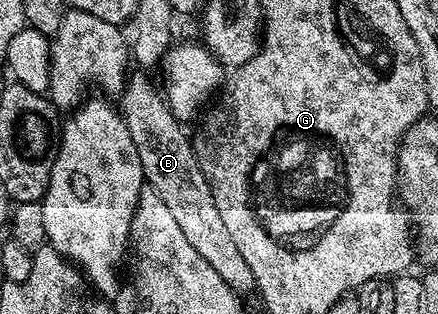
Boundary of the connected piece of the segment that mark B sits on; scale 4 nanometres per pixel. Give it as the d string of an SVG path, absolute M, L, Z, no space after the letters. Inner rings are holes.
M132 71L121 93L121 115L125 126L129 126L133 146L137 146L137 158L141 158L146 187L161 197L186 240L195 247L197 254L201 254L201 258L205 258L205 262L209 262L209 266L213 266L213 270L217 270L217 274L221 274L221 278L225 278L234 292L254 293L253 270L249 270L245 258L241 258L229 229L225 222L221 222L221 214L217 214L217 202L213 202L213 190L209 190L209 182L205 182L205 174L201 174L192 137L183 133L184 125L171 113L166 95L147 76L150 75L146 71Z

